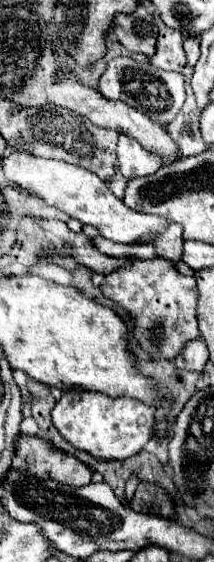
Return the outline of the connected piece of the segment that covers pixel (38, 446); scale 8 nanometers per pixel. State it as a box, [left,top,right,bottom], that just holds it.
[16,435,92,487]

